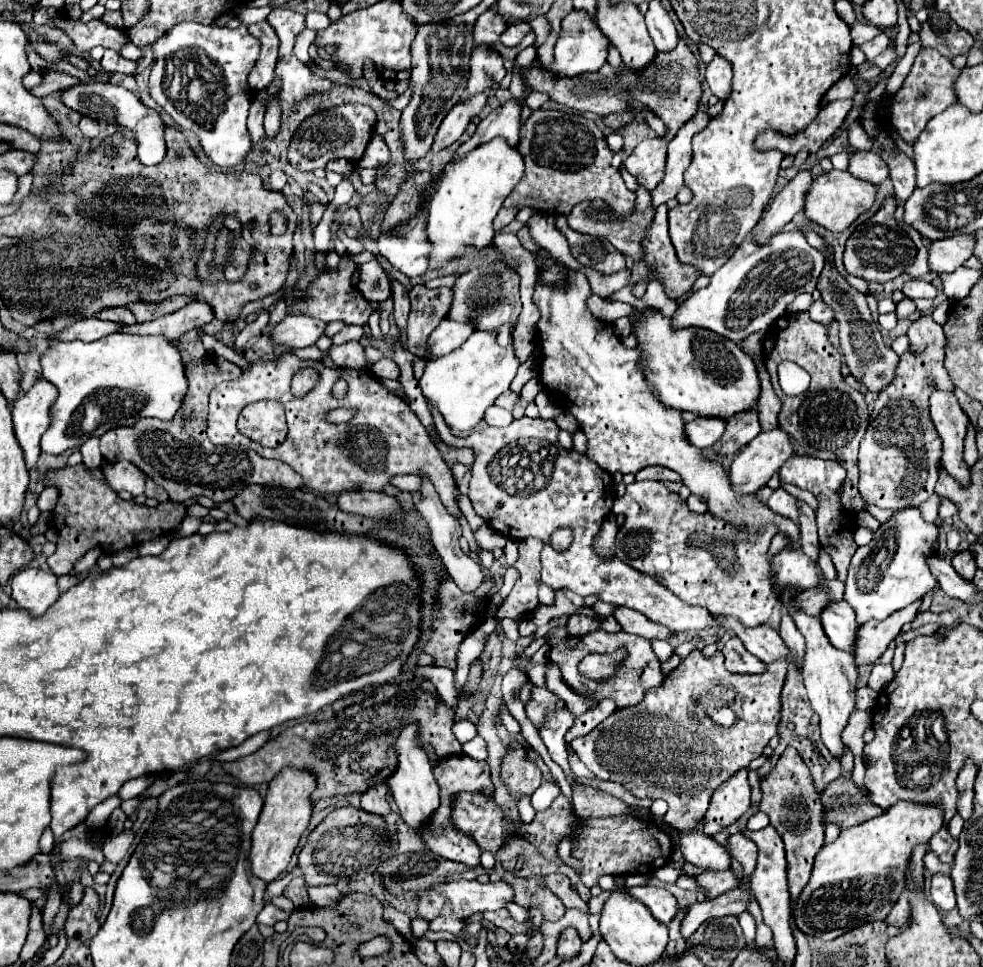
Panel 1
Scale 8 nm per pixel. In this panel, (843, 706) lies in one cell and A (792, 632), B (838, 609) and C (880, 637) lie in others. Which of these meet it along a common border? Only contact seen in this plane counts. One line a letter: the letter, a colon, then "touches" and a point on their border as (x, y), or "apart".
A: touches (803, 637)
B: touches (829, 639)
C: touches (854, 660)

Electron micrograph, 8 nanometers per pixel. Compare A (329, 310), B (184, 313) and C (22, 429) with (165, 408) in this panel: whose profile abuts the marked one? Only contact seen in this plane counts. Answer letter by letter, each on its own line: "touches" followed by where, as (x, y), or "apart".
A: apart
B: touches (147, 335)
C: touches (50, 409)

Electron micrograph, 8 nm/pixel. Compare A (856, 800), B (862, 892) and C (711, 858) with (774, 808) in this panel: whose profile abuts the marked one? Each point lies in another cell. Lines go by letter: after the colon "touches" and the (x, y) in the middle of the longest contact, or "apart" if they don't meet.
A: touches (822, 808)
B: touches (809, 876)
C: apart

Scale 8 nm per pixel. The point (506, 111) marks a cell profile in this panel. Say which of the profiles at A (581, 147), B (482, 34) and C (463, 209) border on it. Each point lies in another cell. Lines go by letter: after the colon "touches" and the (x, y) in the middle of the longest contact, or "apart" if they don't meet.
A: touches (518, 135)
B: apart
C: touches (486, 143)

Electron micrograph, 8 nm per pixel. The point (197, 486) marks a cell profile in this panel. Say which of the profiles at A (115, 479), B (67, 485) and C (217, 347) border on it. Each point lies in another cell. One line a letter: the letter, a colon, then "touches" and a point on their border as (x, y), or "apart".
A: touches (131, 463)
B: touches (175, 501)
C: touches (227, 360)

